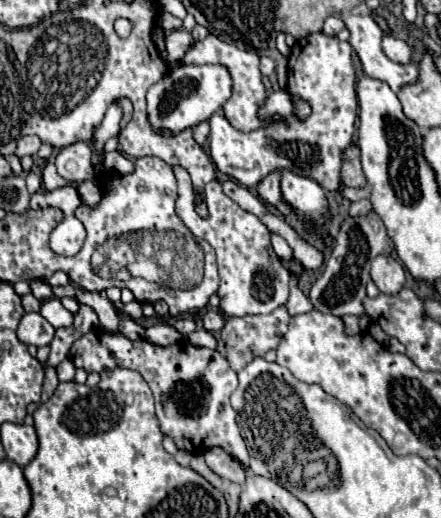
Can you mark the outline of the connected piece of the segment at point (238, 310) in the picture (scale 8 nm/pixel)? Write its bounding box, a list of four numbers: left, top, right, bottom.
[192,179,290,317]

